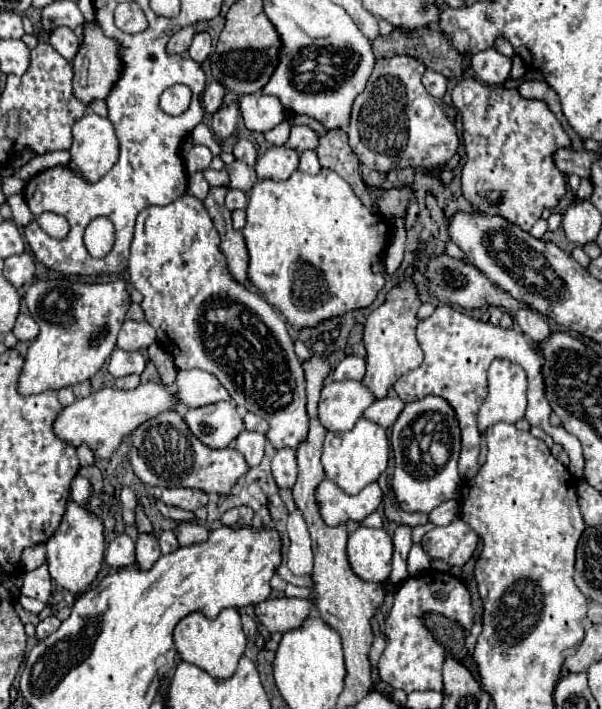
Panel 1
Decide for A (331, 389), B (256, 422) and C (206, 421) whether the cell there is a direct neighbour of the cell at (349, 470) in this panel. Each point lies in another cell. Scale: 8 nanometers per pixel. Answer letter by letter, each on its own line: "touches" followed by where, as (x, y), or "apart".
A: touches (346, 430)
B: apart
C: apart

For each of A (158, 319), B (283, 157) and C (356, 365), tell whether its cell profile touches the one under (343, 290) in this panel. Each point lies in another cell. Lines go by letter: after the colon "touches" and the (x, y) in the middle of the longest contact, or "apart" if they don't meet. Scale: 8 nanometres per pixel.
A: touches (270, 303)
B: touches (278, 180)
C: apart

